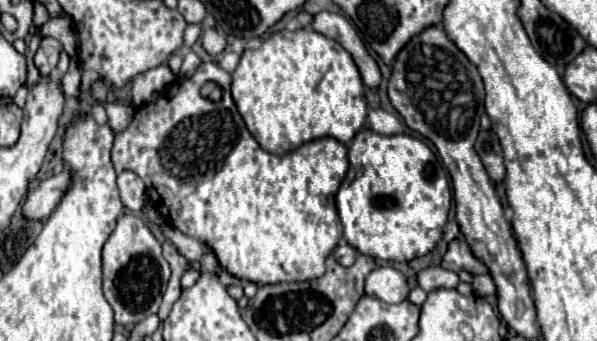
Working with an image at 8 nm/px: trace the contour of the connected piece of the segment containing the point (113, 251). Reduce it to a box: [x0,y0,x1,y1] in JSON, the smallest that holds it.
[102,214,170,324]

